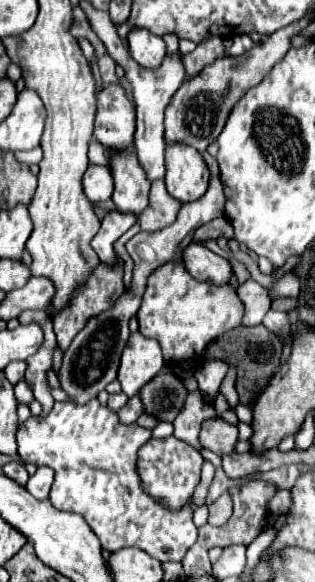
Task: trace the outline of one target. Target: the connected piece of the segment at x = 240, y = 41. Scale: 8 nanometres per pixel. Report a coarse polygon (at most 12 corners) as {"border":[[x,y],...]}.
{"border":[[234,35],[226,55],[242,55],[252,49],[246,35]]}

